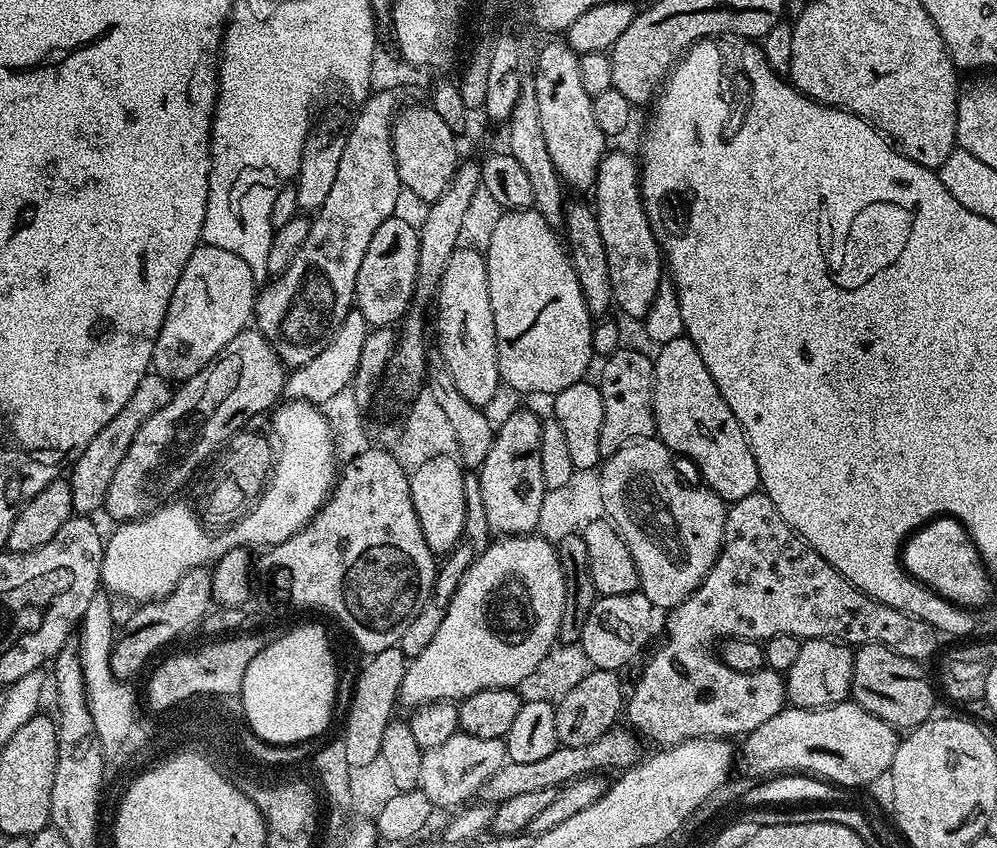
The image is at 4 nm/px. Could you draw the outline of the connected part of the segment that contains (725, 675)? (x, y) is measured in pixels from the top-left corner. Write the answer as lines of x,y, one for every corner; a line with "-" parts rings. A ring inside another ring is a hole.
757,490
746,494
746,498
731,501
728,513
726,514
726,526
724,527
724,541
720,547
718,558
714,562
712,569
706,574
706,578
699,586
686,597
681,604
667,613
668,621
664,624
664,641
656,648
656,653
649,658
644,664
644,669
640,672
640,677
636,680
636,685
630,688
630,695
626,700
626,720
633,729
645,741
653,740
656,746
671,746
673,744
681,744
687,740
706,740
709,738
737,738
743,737
745,734
752,732
758,726
762,726
762,722
767,722
769,718
774,718
774,714
778,714
786,707
786,697
784,694
784,676
774,671
770,667
762,667
758,671
753,672
751,676
744,676
738,670
730,670
730,666
726,666
719,655
714,654
714,645
717,642
725,640
754,640
763,642
774,638
778,634
790,634
791,636
799,636
801,641
806,640
839,640
840,643
849,646
859,646
862,644
885,644
888,648
896,649
898,654
902,654
911,660
928,662
932,655
935,657
936,639
938,633
935,628
930,627
925,620
919,620
917,616
906,614
902,610
894,610
894,606
886,606
879,604
877,600
871,600
862,590
858,590
850,581
844,579
842,574
838,574
838,570
834,570
834,566
830,566
830,562
826,562
826,558
822,558
822,554
818,554
812,547
797,534
794,529
782,518
782,514
778,514
778,510
774,506
774,502
770,502
768,495
763,490

